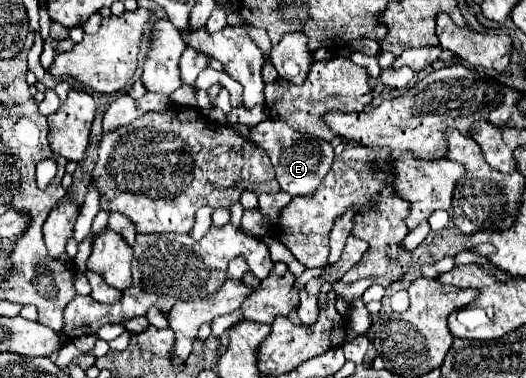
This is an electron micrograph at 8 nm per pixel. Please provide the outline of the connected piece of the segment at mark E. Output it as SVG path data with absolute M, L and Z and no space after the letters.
M265 120L257 124L255 128L251 128L249 140L267 152L281 190L291 196L309 196L311 192L315 192L333 162L333 146L329 142L315 136L299 136L299 132L295 132L281 120Z

